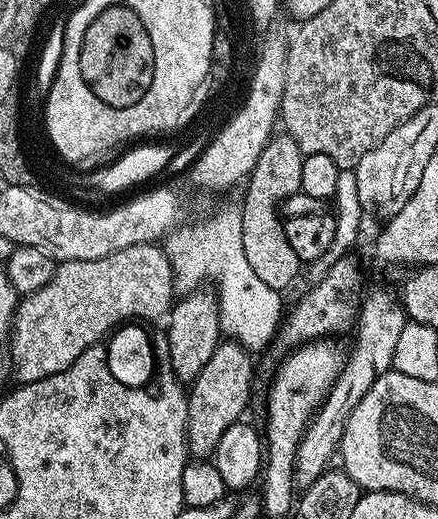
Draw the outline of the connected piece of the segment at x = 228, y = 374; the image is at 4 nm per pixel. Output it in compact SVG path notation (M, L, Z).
M220 341L209 364L205 364L194 382L190 383L187 396L187 449L192 459L210 459L221 436L225 436L225 428L244 417L243 409L251 398L251 358L248 350L238 342Z

